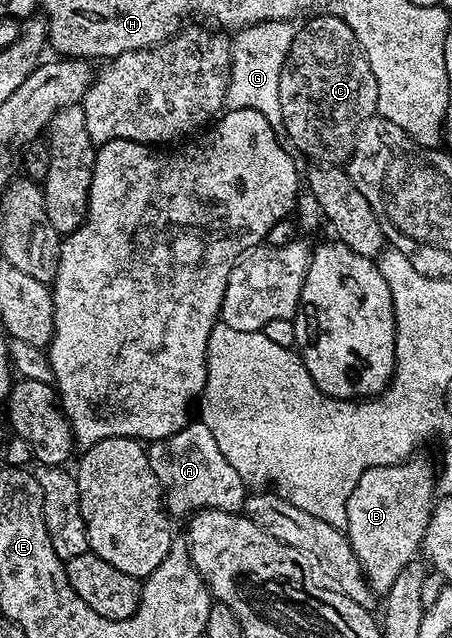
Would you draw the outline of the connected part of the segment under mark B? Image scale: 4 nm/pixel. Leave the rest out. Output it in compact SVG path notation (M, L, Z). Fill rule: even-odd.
M421 455L395 465L372 467L360 475L346 504L344 532L375 594L385 595L392 587L392 579L419 556L435 500L436 469Z

